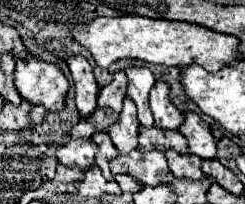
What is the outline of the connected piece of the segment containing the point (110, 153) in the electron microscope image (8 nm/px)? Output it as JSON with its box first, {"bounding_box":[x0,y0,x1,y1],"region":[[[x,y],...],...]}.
{"bounding_box":[92,132,118,180],"region":[[[96,132],[96,134],[92,134],[92,140],[98,144],[96,164],[100,166],[102,174],[104,174],[108,180],[112,180],[114,176],[112,176],[112,172],[110,172],[110,168],[108,168],[108,160],[112,160],[114,156],[118,156],[118,150],[114,148],[114,144],[112,144],[112,140],[110,140],[110,136],[108,136],[106,132]]]}

